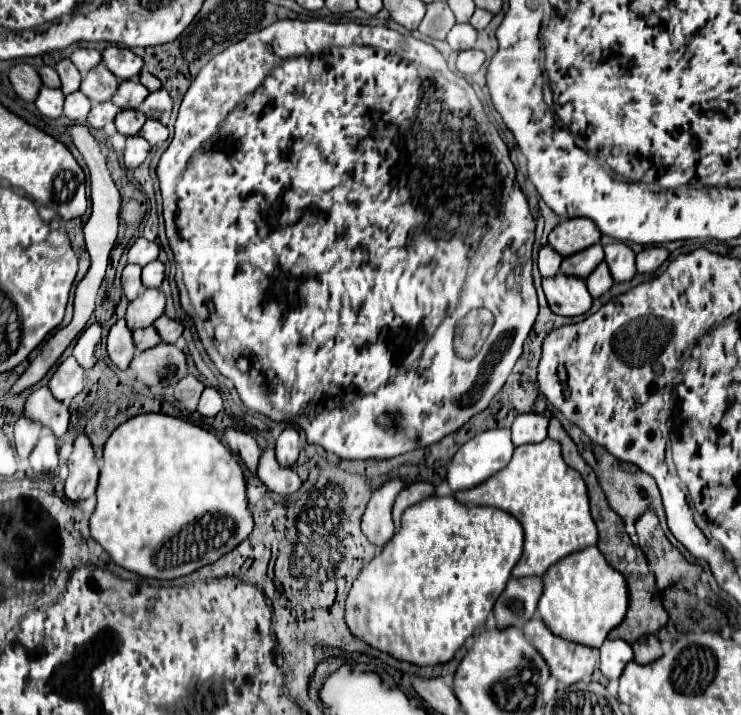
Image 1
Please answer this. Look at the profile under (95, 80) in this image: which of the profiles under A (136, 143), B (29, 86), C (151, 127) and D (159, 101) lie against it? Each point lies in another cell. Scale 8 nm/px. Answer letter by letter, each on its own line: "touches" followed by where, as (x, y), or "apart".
A: apart
B: apart
C: apart
D: apart

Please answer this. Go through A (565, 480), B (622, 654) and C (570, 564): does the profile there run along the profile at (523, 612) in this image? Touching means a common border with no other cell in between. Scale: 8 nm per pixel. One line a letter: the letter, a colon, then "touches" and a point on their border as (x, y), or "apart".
A: touches (526, 576)
B: apart
C: touches (540, 596)

